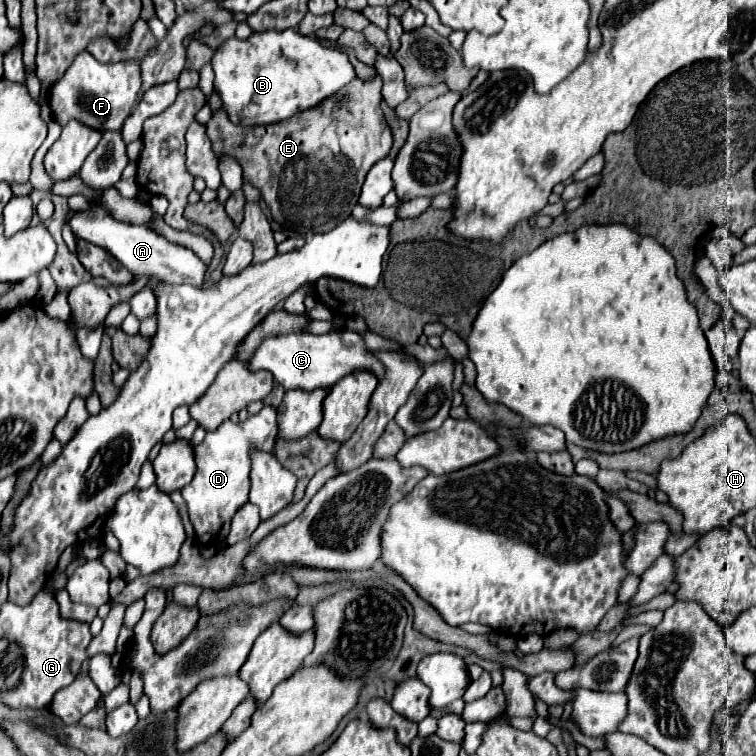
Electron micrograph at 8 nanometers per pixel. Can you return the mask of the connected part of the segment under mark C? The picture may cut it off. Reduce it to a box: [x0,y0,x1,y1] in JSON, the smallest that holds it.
[251,330,387,392]

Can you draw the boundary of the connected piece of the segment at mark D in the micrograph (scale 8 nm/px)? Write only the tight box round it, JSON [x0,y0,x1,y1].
[181,406,277,546]

